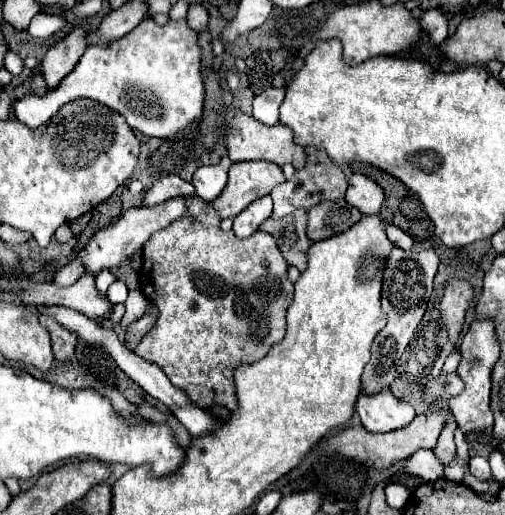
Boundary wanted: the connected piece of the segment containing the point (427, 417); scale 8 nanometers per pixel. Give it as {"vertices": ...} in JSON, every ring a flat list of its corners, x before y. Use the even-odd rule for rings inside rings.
{"vertices":[[427,411,417,415,407,427,401,427,399,431,387,431,387,433,371,433,365,427,357,425,357,427,347,427,343,431,339,431,335,437,331,437,327,441,327,445,323,445,323,451,327,453,339,453,347,459,359,461,359,463,369,463,371,467,377,469,385,469,389,465,393,465,399,459,407,459,411,457,417,449,433,449,437,443,437,437,441,435,441,429,445,425,445,415,443,413,435,413,435,411]]}

